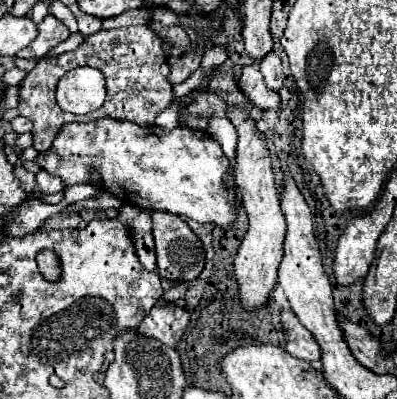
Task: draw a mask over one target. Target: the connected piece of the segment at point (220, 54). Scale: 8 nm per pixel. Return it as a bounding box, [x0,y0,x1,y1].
[202,45,228,73]

